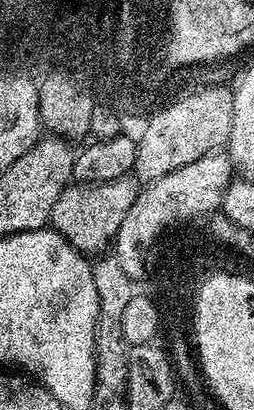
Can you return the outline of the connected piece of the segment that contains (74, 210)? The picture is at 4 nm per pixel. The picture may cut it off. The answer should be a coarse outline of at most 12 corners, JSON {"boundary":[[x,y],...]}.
{"boundary":[[69,184],[51,229],[96,256],[113,245],[138,186]]}

